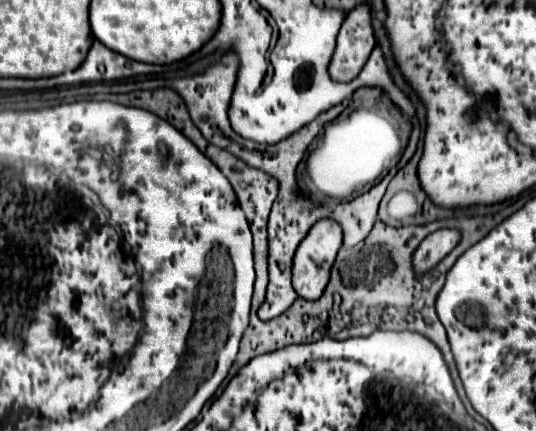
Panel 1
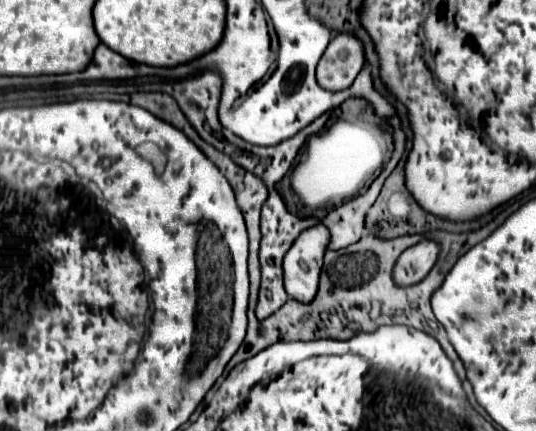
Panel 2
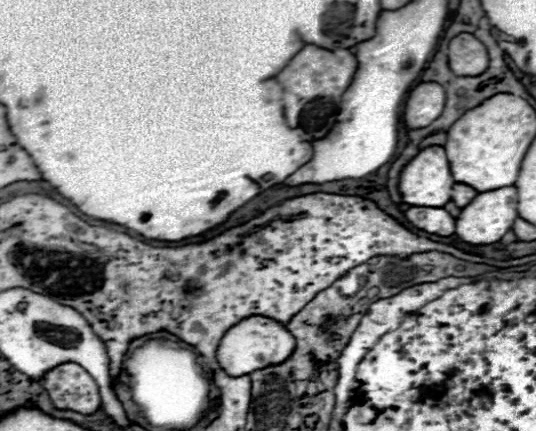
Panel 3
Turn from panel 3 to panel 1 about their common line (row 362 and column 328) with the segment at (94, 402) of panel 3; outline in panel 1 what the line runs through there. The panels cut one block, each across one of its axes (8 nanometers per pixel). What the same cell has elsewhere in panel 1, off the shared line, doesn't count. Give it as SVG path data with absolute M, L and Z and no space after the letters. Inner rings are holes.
M358 6L346 16L338 32L334 56L328 68L330 78L336 82L354 80L364 68L374 46L376 40L370 26L370 10L368 6Z

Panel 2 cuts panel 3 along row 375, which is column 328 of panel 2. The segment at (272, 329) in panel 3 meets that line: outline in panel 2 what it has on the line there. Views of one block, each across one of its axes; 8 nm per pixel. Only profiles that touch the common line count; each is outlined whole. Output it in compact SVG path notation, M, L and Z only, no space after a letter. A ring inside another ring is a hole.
M316 224L298 236L284 260L284 284L290 298L310 302L318 294L324 254L328 250L330 230Z

